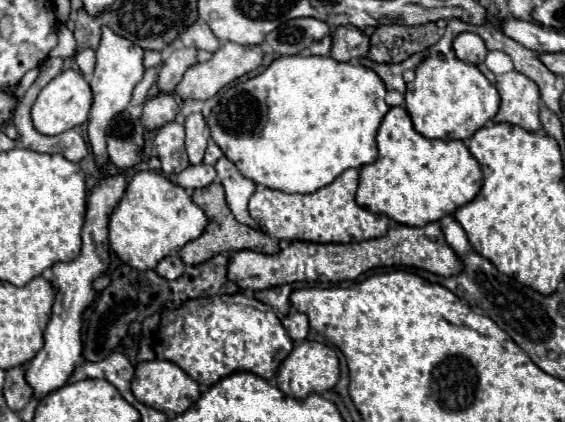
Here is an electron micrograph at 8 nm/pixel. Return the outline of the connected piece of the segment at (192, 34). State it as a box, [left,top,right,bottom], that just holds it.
[180,25,220,53]

